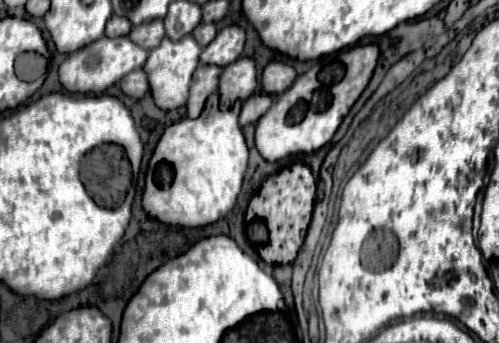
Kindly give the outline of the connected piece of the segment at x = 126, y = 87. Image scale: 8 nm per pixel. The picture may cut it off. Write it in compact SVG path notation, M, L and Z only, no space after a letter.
M137 69L125 75L125 79L121 79L121 91L133 99L141 99L149 91L149 81L145 71Z

